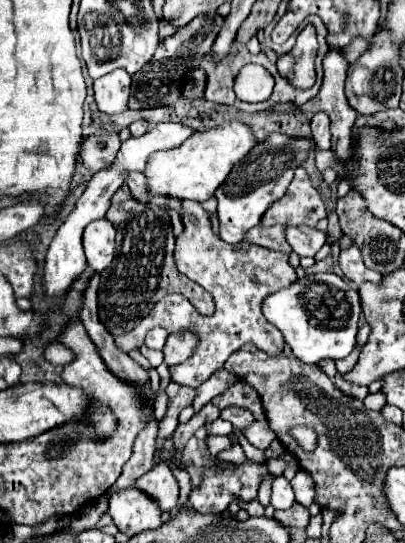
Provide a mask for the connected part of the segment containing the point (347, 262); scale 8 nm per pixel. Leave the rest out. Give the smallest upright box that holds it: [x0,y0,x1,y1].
[339,245,383,285]

